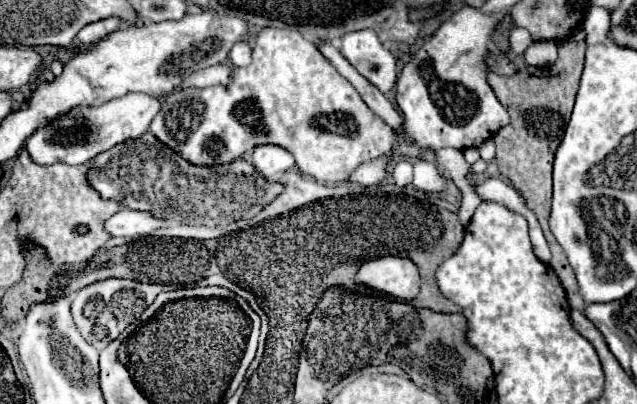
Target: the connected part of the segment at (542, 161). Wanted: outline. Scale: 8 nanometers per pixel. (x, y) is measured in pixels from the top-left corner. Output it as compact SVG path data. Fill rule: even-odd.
M563 43L559 47L559 59L549 67L525 67L513 77L503 77L497 73L487 73L487 83L491 85L493 93L497 95L499 103L507 107L511 115L511 125L503 127L495 133L493 141L497 147L497 163L499 171L511 181L511 185L521 193L527 207L537 215L537 221L545 233L545 239L551 247L553 259L551 267L557 273L569 305L573 309L583 311L587 305L579 291L577 281L573 275L573 269L569 267L569 261L565 259L565 253L553 233L549 231L549 211L551 211L551 169L553 169L553 155L557 145L561 143L561 135L565 133L565 127L569 123L569 115L573 111L575 95L579 89L579 79L583 71L583 59L585 59L585 43Z

